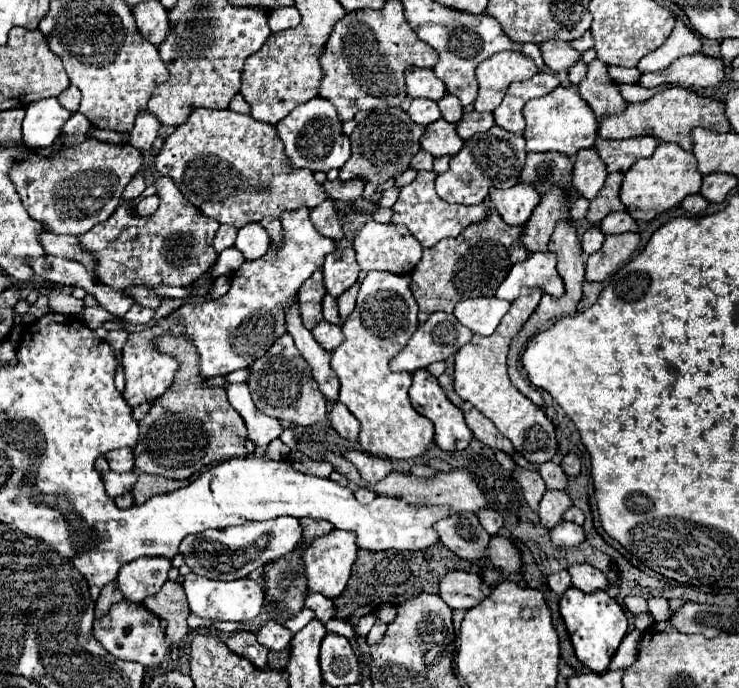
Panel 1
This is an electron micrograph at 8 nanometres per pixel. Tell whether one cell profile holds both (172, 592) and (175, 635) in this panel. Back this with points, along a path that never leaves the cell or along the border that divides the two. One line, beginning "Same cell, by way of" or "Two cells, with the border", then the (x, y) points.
Same cell, by way of (167, 613)

